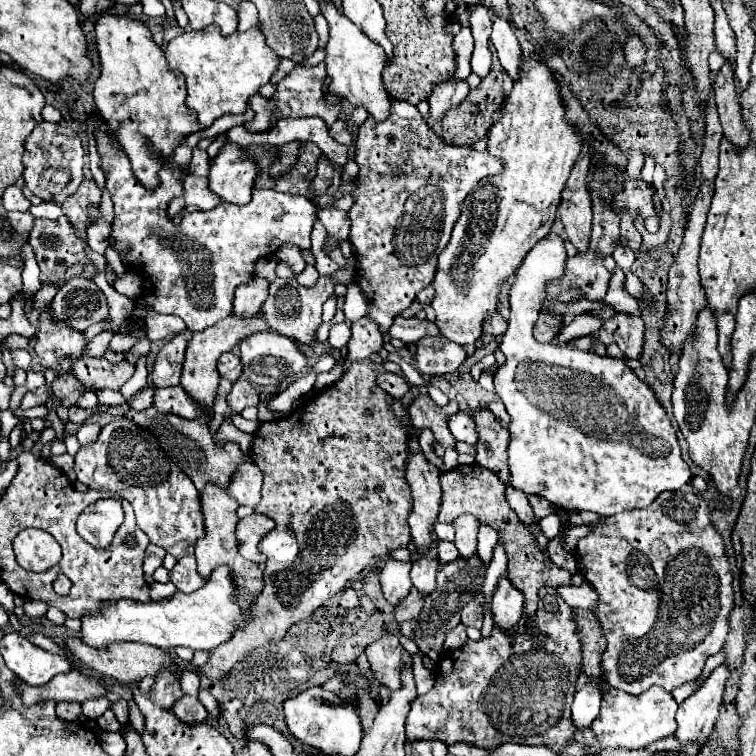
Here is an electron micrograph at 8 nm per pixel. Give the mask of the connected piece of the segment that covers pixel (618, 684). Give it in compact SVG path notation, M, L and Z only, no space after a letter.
M664 491L664 495L658 495L654 499L654 503L644 507L642 511L626 511L620 515L604 517L596 525L592 523L590 533L586 537L578 539L578 543L576 543L576 563L578 563L578 571L584 575L584 579L588 583L592 583L594 589L598 591L598 603L594 607L594 615L600 619L604 637L608 641L608 647L602 653L602 671L604 671L604 679L614 689L620 689L630 695L640 695L640 693L648 691L652 685L658 685L666 691L674 691L676 687L680 687L688 681L694 681L702 673L702 667L708 661L708 657L716 655L722 649L724 639L730 631L728 615L734 609L732 571L730 571L730 563L724 555L724 541L714 531L714 525L710 523L710 509L702 497L698 497L694 493L682 493L682 491Z

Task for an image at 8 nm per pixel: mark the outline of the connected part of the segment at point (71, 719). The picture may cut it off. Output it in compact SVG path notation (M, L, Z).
M58 703L56 715L66 723L80 723L82 721L82 707L78 703Z

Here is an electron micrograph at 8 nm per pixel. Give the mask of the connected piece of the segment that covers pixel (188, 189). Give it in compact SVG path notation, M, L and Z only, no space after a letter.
M190 173L184 177L184 195L170 203L168 213L170 213L170 217L174 217L174 215L178 215L178 211L184 205L196 205L196 203L202 211L210 211L212 207L216 207L220 203L220 199L216 199L216 195L212 195L206 177L198 177L198 175Z

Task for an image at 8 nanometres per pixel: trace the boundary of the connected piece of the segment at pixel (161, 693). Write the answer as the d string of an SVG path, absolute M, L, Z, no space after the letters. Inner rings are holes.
M164 671L164 675L156 677L156 683L152 687L152 701L156 705L160 705L162 709L170 709L182 695L184 691L180 689L180 681L174 675L168 675L168 671Z

